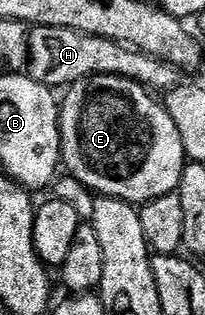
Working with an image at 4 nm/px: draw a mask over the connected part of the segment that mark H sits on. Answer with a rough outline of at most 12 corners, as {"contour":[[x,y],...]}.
{"contour":[[62,26],[29,31],[27,73],[68,88],[118,74],[150,91],[178,85],[178,67]]}

